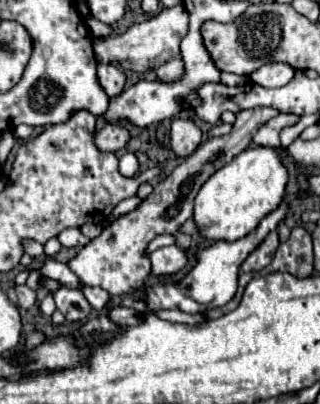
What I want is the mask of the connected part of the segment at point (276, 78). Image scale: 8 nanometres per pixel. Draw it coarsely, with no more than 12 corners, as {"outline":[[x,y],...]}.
{"outline":[[268,63],[250,75],[262,87],[282,87],[294,69]]}

